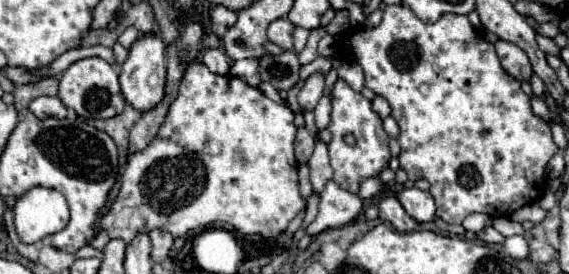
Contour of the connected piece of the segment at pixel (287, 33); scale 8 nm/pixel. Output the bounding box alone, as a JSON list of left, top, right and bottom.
[267,18,295,50]

